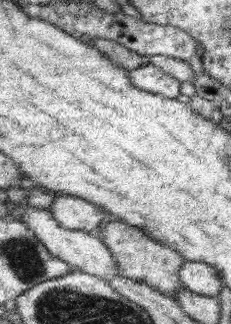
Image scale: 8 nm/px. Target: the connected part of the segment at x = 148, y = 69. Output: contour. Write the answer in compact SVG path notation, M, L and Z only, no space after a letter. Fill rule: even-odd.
M149 62L135 70L127 71L127 77L130 78L131 85L143 92L160 95L167 99L175 99L179 95L180 83Z

